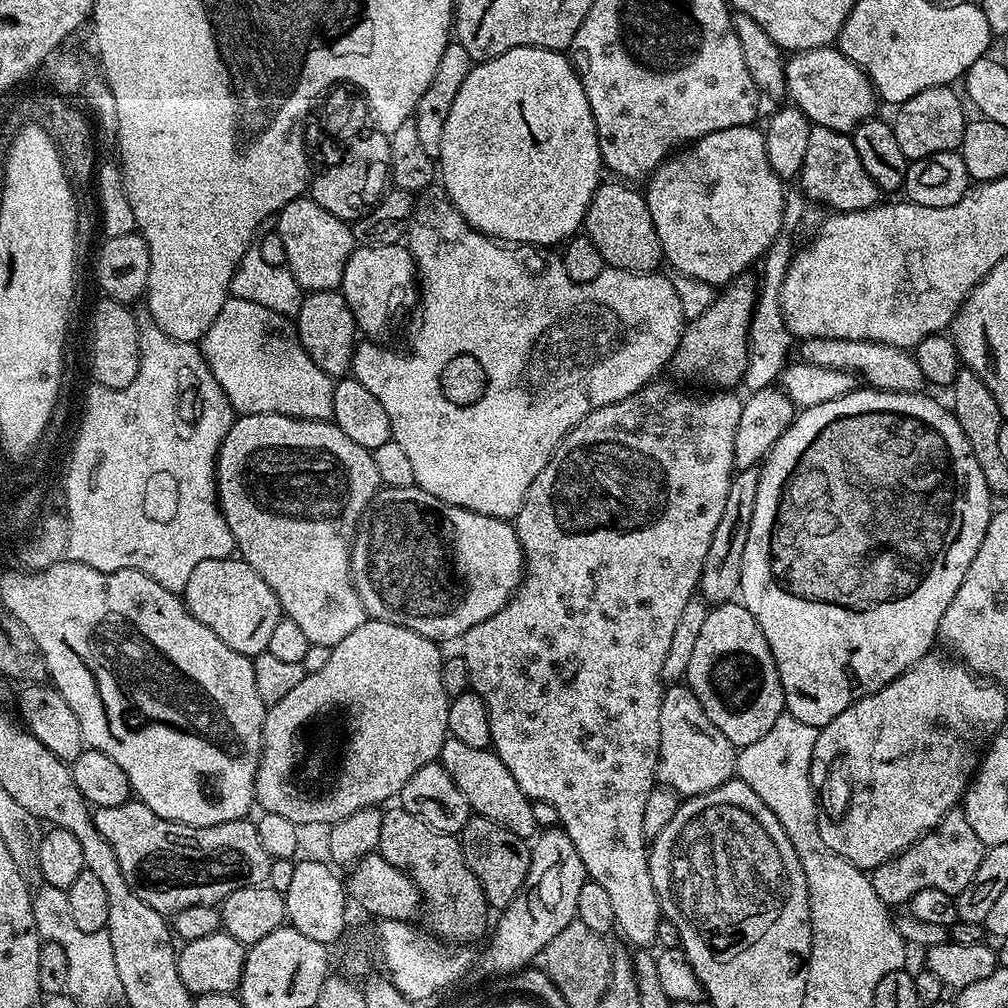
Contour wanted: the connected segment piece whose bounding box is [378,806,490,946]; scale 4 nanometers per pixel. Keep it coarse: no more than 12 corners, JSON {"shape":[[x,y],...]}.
{"shape":[[384,812],[378,855],[418,886],[427,931],[476,942],[490,905],[455,835]]}

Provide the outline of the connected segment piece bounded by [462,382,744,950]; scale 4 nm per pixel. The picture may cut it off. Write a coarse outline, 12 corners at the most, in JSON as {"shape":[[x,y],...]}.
{"shape":[[646,384],[571,428],[462,638],[491,747],[618,932],[660,677],[744,400]]}

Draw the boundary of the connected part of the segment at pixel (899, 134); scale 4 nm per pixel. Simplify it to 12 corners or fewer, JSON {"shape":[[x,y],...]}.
{"shape":[[952,86],[922,90],[891,126],[911,162],[957,151],[969,117]]}

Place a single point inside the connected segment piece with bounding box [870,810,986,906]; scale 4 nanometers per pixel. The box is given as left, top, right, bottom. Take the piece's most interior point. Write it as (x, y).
(945, 859)

